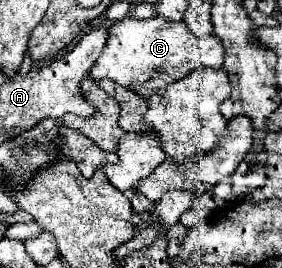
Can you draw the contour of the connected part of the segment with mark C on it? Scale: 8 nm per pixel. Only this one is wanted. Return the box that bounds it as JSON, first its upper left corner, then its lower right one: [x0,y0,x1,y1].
[91,17,223,99]

